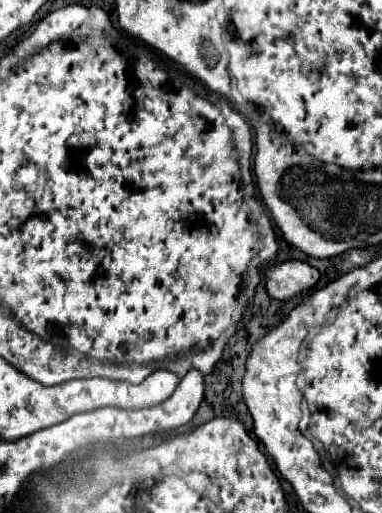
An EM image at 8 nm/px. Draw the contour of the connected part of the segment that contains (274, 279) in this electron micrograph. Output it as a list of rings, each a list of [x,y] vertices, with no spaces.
[[[284,261],[266,267],[266,289],[272,299],[290,301],[310,291],[318,281],[320,273],[304,261]]]

